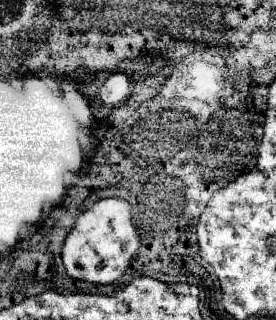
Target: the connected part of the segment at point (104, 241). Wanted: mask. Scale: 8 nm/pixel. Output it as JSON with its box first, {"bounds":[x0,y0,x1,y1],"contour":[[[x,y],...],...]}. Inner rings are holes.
{"bounds":[61,198,141,284],"contour":[[[103,198],[77,218],[77,224],[67,234],[61,254],[71,278],[95,284],[113,284],[127,270],[133,256],[137,256],[139,246],[141,236],[131,222],[131,204],[119,198]]]}

